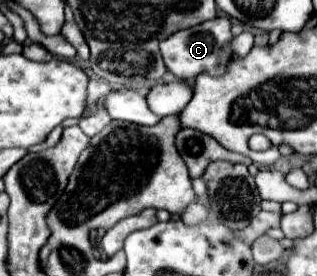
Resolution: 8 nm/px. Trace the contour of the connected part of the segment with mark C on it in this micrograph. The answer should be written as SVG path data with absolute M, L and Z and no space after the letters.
M213 18L189 30L171 34L167 40L161 42L161 54L167 70L171 70L177 76L177 80L195 80L197 74L203 72L209 72L211 76L221 76L223 70L229 66L229 60L233 60L231 42L233 34L229 18Z

